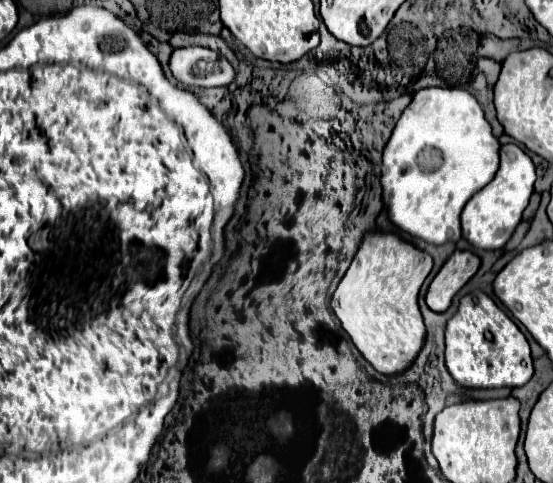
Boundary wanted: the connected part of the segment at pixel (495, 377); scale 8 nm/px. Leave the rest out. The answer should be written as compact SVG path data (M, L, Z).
M480 290L464 296L458 312L448 320L446 368L462 388L518 388L534 374L526 336L502 308L498 308L496 302Z

